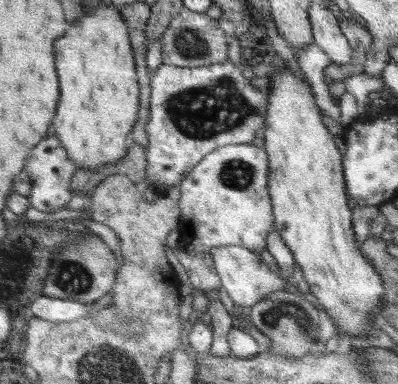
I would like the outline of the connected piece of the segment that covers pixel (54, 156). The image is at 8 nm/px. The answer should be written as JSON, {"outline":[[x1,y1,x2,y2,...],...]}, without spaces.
{"outline":[[54,136,42,140,42,146,34,150,34,158,30,158,30,166,26,166,26,170,30,172,32,182,32,191,28,194,32,207,45,213,66,209,66,204,72,197,70,182,78,168,68,159,67,153,62,150,60,142]]}

